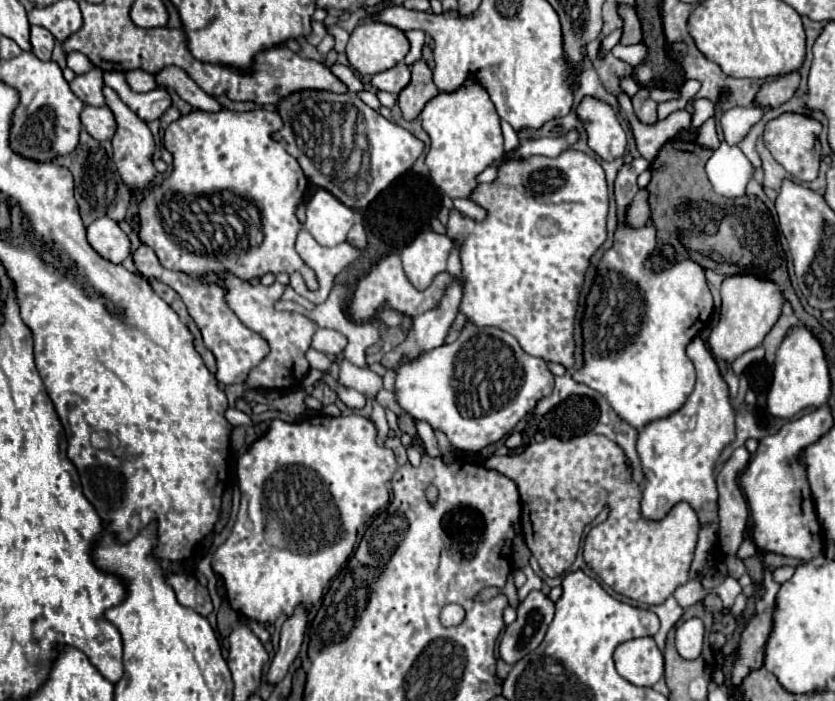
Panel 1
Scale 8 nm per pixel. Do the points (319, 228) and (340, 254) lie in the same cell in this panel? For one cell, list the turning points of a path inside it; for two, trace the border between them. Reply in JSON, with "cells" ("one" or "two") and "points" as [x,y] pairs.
{"cells":"two","points":[[303,227],[309,231],[319,245],[334,247],[339,245],[339,243],[346,242]]}

